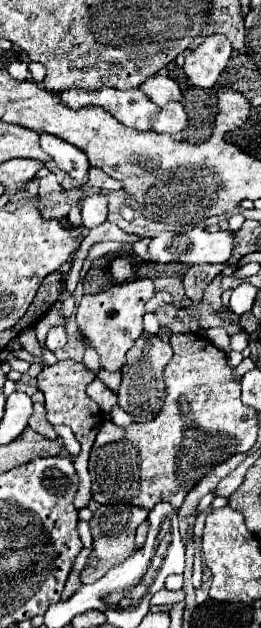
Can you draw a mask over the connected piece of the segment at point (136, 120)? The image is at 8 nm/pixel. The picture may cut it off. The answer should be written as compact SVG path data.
M71 87L59 93L61 103L69 109L81 109L81 107L103 107L107 113L111 113L117 121L121 121L127 127L149 131L151 123L149 117L157 113L157 105L141 93L141 89L129 89L119 91L113 87L101 87L97 91L85 91L79 87Z

